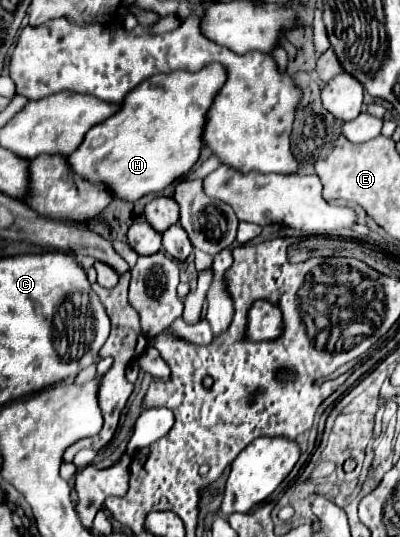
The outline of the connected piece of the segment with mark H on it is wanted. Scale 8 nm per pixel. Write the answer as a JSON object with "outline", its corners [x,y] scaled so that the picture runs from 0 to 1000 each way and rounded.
{"outline":[[[525,117],[490,136],[435,132],[420,140],[380,140],[375,147],[355,151],[310,181],[300,207],[245,236],[230,236],[215,248],[205,270],[170,292],[185,322],[230,341],[270,345],[280,363],[310,374],[340,374],[370,359],[410,356],[430,337],[475,322],[490,307],[510,274],[505,236],[530,199],[535,177],[545,177],[555,166],[555,155],[565,155],[565,125],[555,125],[555,117]]]}

